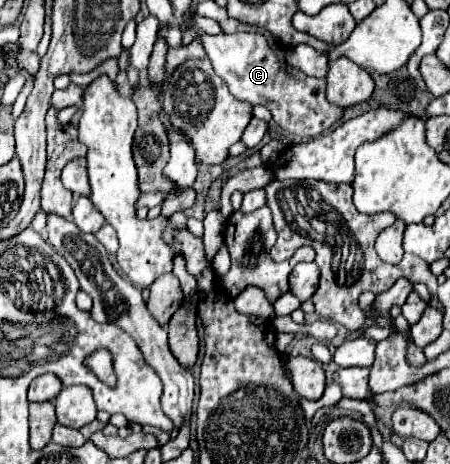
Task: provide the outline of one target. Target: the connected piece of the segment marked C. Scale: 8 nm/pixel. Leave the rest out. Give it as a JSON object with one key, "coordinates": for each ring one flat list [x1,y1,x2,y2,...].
{"coordinates":[[235,32,235,34,205,34,195,36,213,64,213,70,229,86,231,94,249,104,263,104,271,110,273,120,289,134,299,138,313,138,331,128,335,120,341,118,343,110,325,98,325,80,305,76,297,68,287,68,281,64,267,40,259,32]]}

